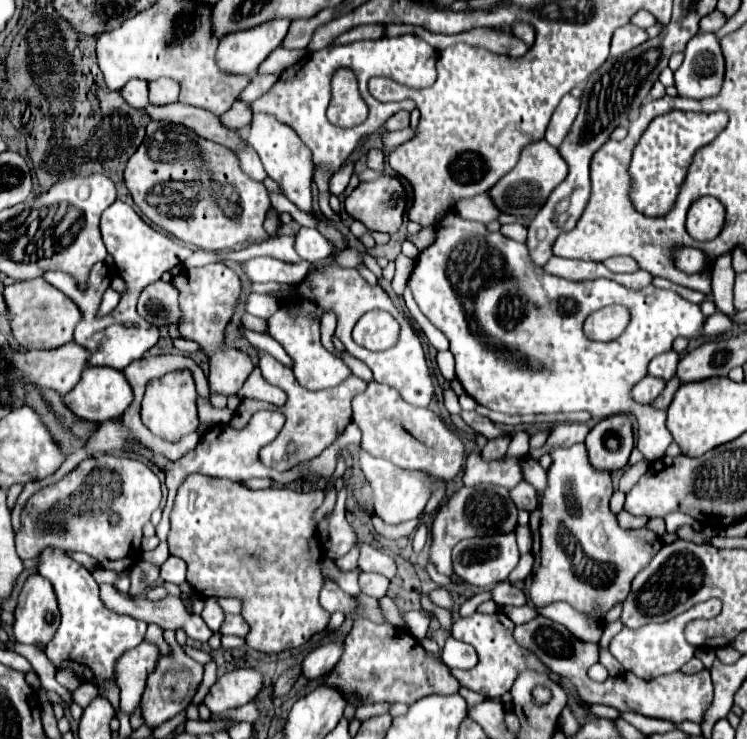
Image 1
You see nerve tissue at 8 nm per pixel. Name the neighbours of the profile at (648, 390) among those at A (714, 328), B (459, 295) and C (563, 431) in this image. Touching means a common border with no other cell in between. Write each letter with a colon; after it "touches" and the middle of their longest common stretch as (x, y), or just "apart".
A: apart
B: touches (631, 390)
C: apart

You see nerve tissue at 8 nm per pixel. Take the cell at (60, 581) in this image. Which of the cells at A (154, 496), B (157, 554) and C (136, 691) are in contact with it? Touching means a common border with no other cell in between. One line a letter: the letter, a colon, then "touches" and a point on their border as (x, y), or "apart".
A: touches (52, 547)
B: apart
C: touches (122, 655)

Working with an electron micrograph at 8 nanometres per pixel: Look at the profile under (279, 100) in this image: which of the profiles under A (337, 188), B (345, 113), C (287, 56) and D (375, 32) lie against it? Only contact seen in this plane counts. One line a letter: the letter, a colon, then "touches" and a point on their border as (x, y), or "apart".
A: touches (342, 166)
B: touches (358, 92)
C: touches (292, 64)
D: touches (357, 40)

